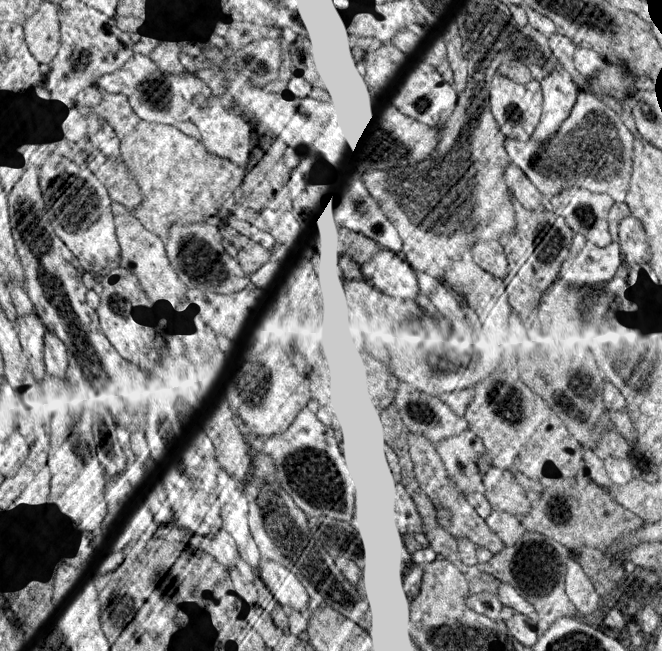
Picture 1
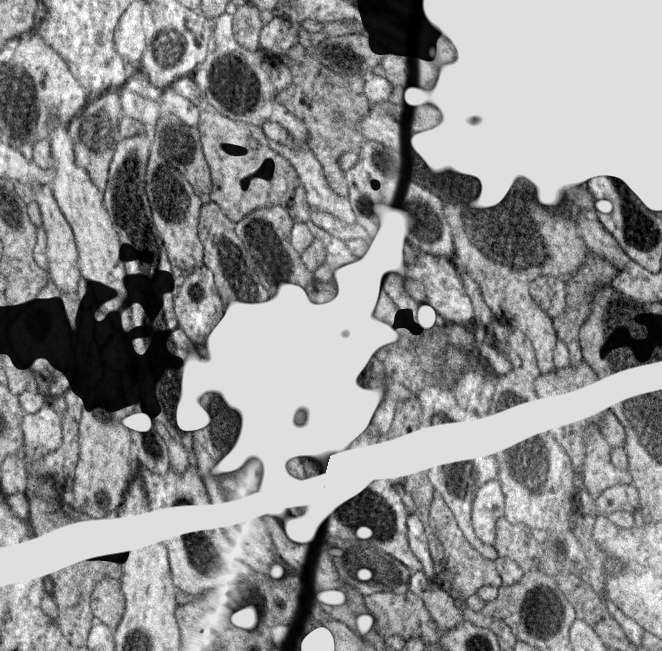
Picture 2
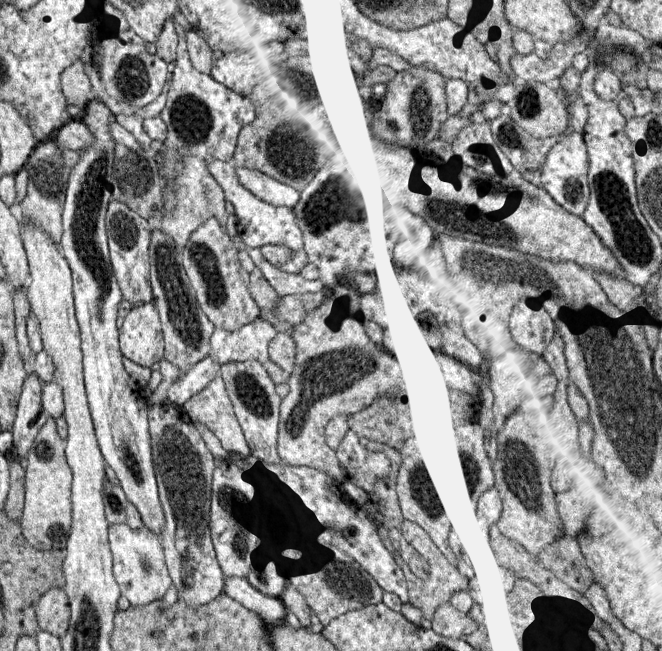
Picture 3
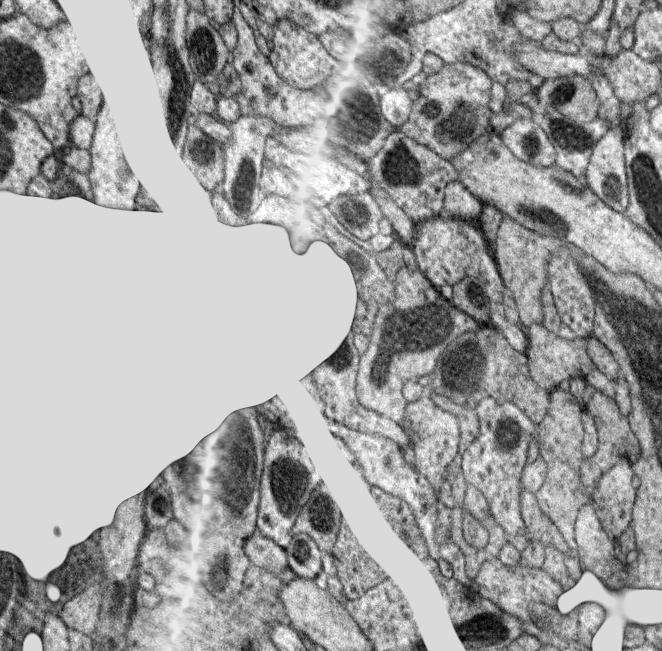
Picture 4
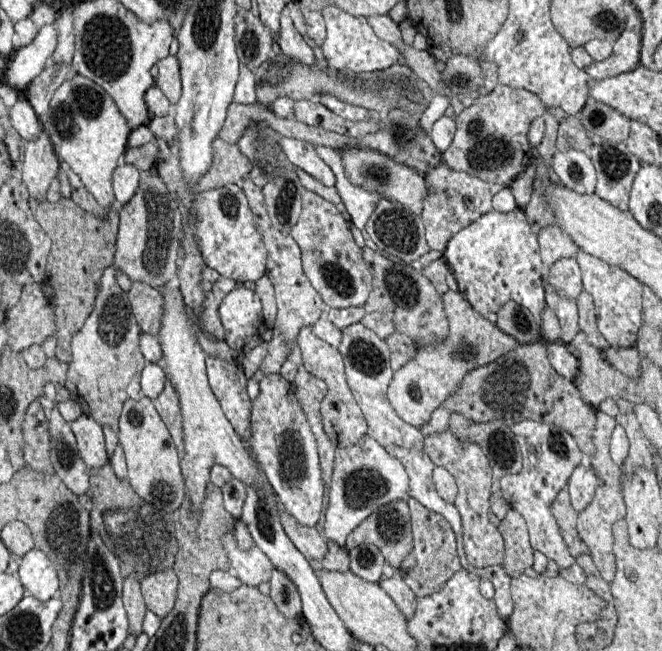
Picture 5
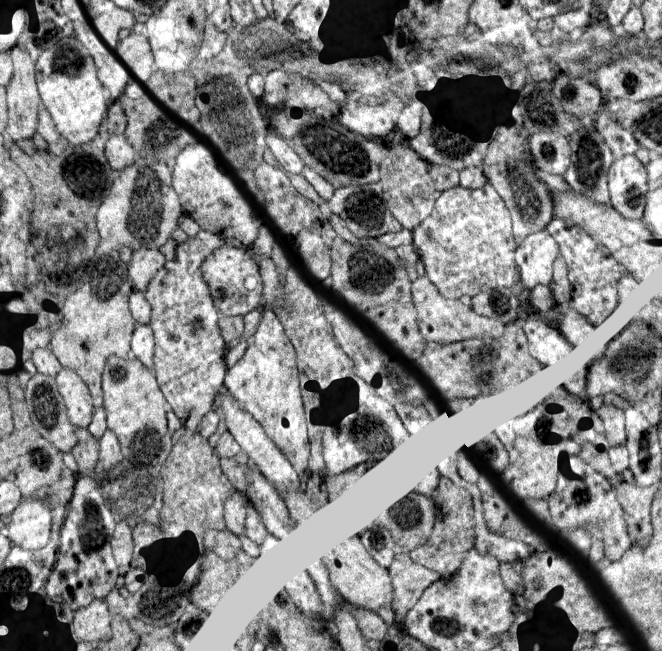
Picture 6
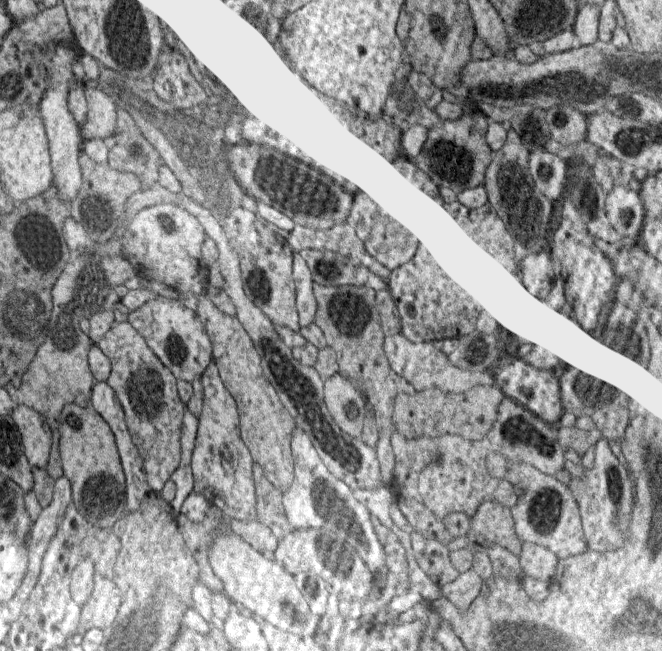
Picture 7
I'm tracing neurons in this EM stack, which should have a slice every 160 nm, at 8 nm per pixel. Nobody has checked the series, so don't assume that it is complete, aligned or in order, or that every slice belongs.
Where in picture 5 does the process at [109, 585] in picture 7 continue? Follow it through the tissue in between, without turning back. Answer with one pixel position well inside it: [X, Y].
[160, 591]

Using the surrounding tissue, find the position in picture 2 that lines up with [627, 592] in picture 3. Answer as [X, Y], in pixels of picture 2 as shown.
[631, 585]

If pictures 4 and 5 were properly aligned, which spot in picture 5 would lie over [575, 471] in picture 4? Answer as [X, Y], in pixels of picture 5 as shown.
[609, 488]

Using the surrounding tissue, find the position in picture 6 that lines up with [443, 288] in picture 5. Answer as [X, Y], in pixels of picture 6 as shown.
[405, 264]

